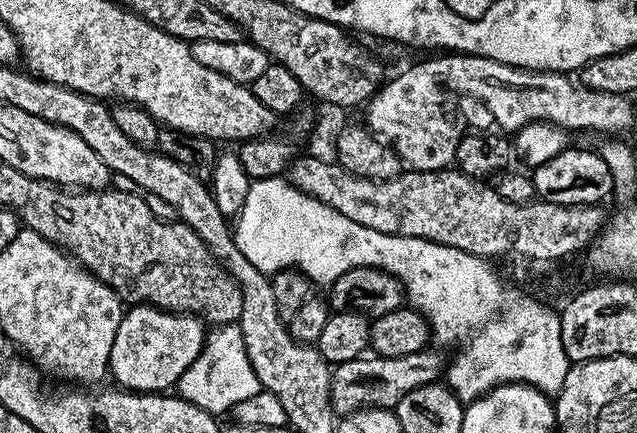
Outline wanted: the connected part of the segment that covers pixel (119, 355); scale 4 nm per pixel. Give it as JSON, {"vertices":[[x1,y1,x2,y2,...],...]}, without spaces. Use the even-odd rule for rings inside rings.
{"vertices":[[136,304,124,311,121,326,117,326,117,338,113,338,111,347,109,372,112,377,115,375,114,383,120,389,163,394,178,385,181,374,185,374,185,370,189,370,189,366,193,366,193,362,201,354,204,343,205,324,200,317,167,312,164,308,155,308,151,304]]}

